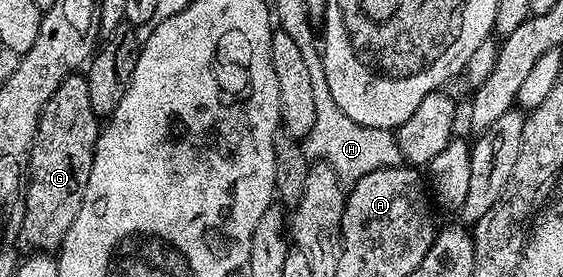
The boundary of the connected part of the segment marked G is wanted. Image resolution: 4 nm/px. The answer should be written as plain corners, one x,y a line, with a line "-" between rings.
86,75
66,76
61,82
61,86
57,86
53,98
49,98
49,102
43,107
43,113
39,116
37,134
31,147
29,171
25,176
22,243
32,244
35,247
32,249
35,250
62,249
65,234
69,234
69,226
73,226
73,218
77,218
77,214
81,210
85,186
89,182
89,174
95,157
95,143
100,131
100,117
95,115
93,106
89,106
89,86

